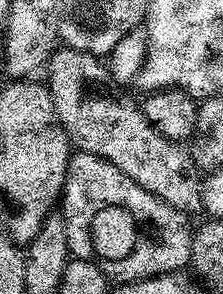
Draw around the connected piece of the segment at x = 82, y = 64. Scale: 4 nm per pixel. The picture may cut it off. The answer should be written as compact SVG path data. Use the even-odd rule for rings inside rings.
M67 46L57 47L46 65L46 87L52 101L54 110L58 114L58 122L62 122L65 134L69 141L79 151L89 152L106 162L110 162L126 178L130 178L142 190L154 194L162 202L166 202L176 212L185 214L199 213L202 209L202 173L194 162L191 151L183 143L167 140L150 122L146 122L146 114L139 103L136 104L128 96L119 96L117 85L114 83L108 65L101 57L83 52L77 48Z

